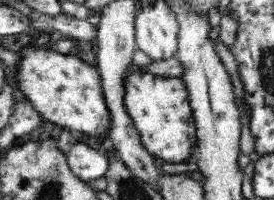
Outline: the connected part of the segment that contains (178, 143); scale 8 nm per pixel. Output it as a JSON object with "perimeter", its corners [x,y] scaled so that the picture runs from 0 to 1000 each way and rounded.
{"perimeter":[[[485,335],[445,410],[449,530],[478,580],[536,755],[613,815],[686,810],[719,725],[719,630],[675,400],[639,380],[569,375],[526,335]]]}

